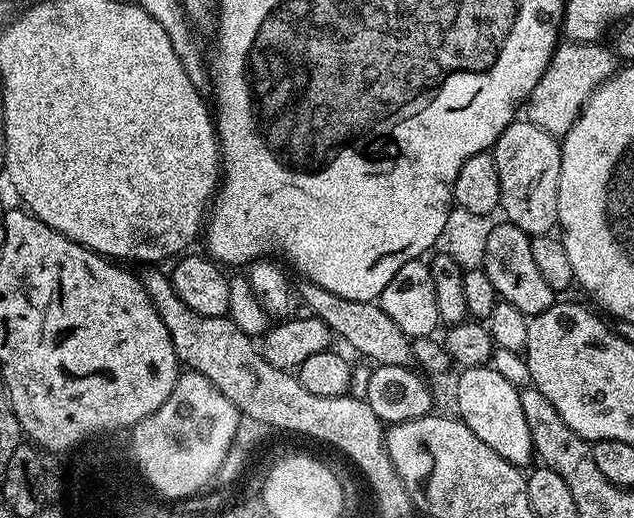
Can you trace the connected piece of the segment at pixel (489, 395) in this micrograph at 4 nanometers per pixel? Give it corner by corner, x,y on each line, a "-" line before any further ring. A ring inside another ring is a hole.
489,364
477,365
459,372
458,386
454,389
454,397
458,400
457,416
496,455
500,455
508,463
526,467
536,454
532,435
528,431
528,419
524,419
524,407
520,407
519,386
513,385
500,372

